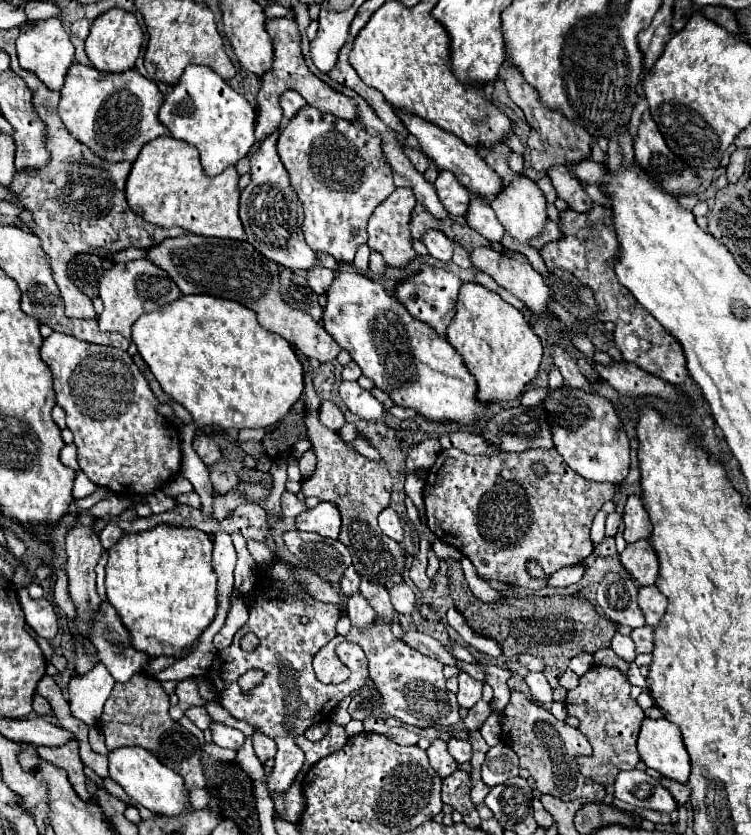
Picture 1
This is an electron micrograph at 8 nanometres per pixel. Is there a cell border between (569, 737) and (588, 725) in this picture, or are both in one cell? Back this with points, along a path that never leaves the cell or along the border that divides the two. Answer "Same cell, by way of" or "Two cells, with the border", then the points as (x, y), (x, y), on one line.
Two cells, with the border (578, 728), (589, 740), (593, 748), (592, 753)

